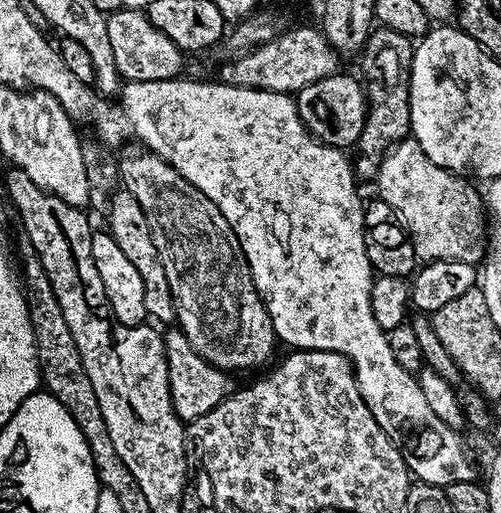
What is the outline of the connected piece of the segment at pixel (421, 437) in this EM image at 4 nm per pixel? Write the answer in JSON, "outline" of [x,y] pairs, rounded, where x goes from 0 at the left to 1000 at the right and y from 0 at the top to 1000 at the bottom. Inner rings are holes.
{"outline":[[[365,154],[315,156],[313,160],[251,158],[242,172],[246,234],[261,248],[263,261],[285,279],[279,283],[291,294],[313,298],[331,320],[345,322],[379,359],[393,363],[393,370],[401,370],[401,378],[409,378],[409,386],[417,386],[425,394],[425,402],[433,402],[433,409],[441,409],[449,433],[457,433],[465,456],[473,456],[473,464],[481,472],[481,487],[497,511],[497,526],[505,534],[513,573],[525,585],[529,604],[545,628],[551,657],[563,669],[567,663],[577,674],[575,680],[671,686],[701,708],[701,715],[709,721],[709,743],[721,760],[721,776],[729,784],[729,791],[741,801],[745,815],[752,815],[752,830],[760,830],[760,838],[768,838],[774,858],[794,865],[802,875],[812,914],[830,938],[860,943],[866,936],[894,936],[902,943],[904,940],[948,936],[952,928],[948,904],[940,899],[940,889],[932,883],[922,854],[916,852],[918,844],[910,836],[888,830],[888,823],[880,823],[880,815],[872,815],[872,807],[864,807],[856,784],[848,784],[848,768],[840,768],[834,739],[822,727],[800,721],[800,713],[792,713],[792,698],[784,698],[784,682],[776,682],[772,649],[764,645],[760,635],[752,635],[752,620],[745,616],[745,589],[741,587],[745,524],[729,495],[729,464],[725,462],[729,390],[717,384],[715,363],[719,365],[719,361],[713,357],[709,329],[695,298],[629,271],[601,238],[587,193],[571,179],[531,179],[519,172],[483,172],[443,160],[419,164],[413,156]]]}

